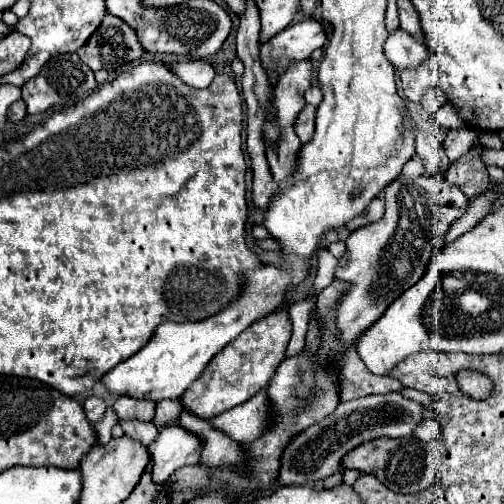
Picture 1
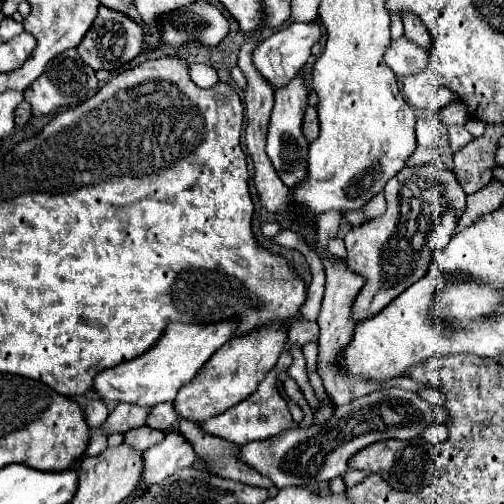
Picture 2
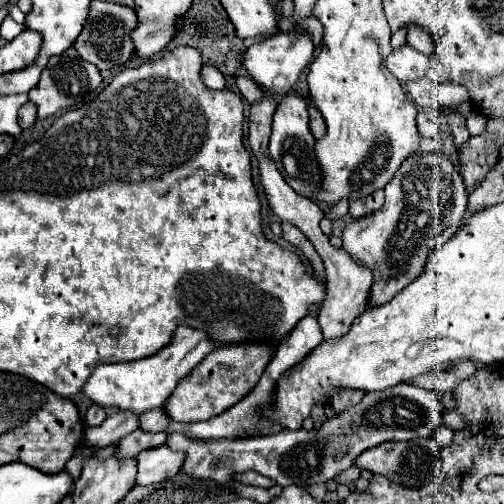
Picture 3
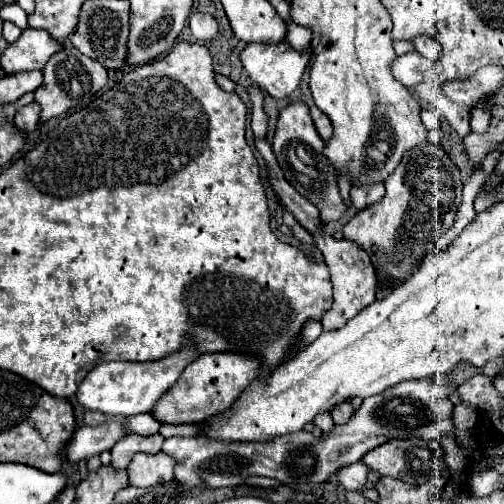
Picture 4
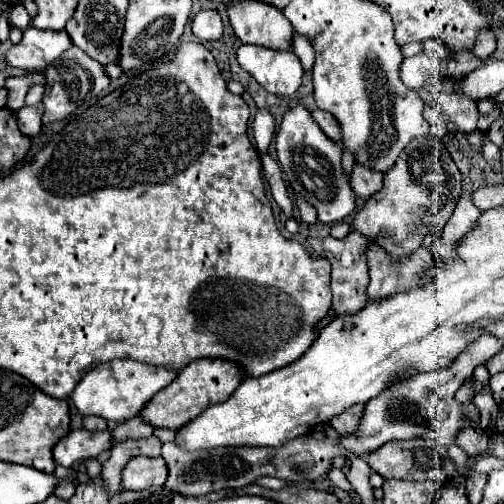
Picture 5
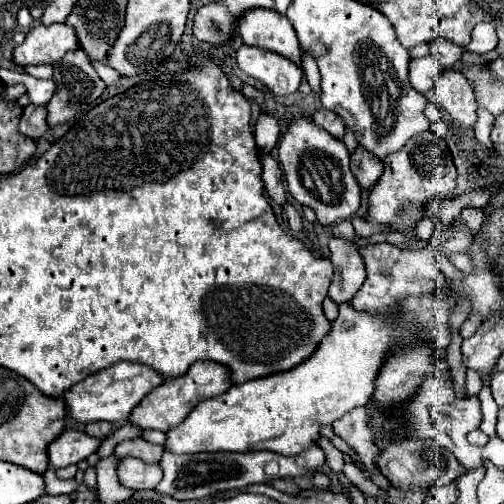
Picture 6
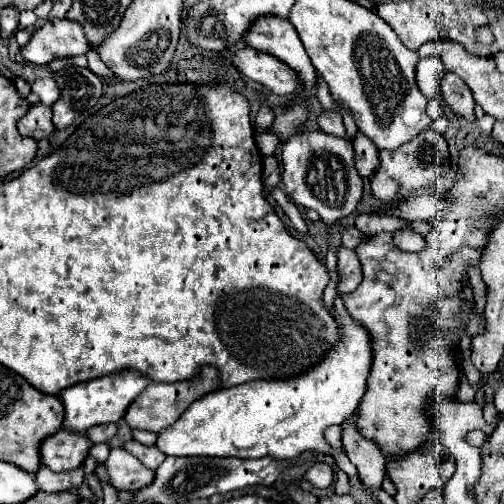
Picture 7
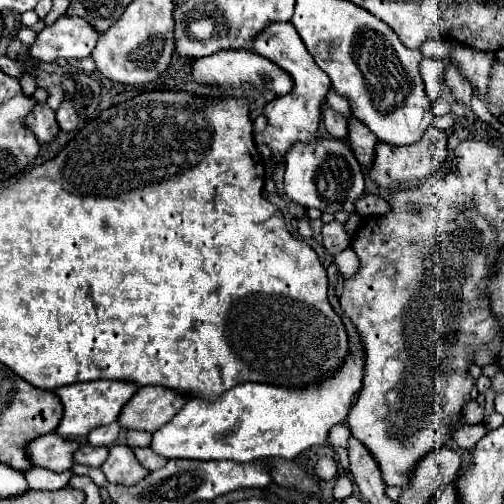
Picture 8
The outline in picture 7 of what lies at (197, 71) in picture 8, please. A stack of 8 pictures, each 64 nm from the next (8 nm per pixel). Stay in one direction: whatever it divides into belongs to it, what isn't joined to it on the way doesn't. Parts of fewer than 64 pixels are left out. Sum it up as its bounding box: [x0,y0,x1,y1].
[232,46,300,96]

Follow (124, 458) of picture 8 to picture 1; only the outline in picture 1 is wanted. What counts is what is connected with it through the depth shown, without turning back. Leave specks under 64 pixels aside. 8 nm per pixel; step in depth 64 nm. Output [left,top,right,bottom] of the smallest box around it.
[148,426,202,484]

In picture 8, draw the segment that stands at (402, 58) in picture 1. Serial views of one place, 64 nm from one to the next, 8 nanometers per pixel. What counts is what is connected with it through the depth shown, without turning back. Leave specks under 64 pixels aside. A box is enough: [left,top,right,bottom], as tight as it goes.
[420,58,444,104]

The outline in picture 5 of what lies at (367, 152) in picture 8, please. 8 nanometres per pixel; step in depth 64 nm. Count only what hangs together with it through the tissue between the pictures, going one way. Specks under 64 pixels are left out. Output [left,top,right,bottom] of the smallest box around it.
[350,164,382,200]

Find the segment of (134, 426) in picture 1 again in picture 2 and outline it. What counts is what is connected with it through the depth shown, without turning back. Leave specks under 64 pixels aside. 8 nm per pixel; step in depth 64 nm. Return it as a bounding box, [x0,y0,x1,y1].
[124,426,164,452]

